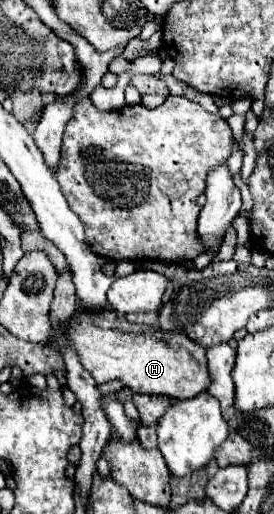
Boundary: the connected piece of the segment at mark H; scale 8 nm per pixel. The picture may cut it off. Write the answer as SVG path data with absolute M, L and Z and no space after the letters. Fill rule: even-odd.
M80 304L74 312L72 322L66 324L64 336L70 342L70 346L76 350L82 366L96 378L98 384L120 380L130 392L140 394L164 394L170 398L194 398L206 386L210 386L210 374L206 370L206 356L204 348L190 340L186 332L172 330L164 332L160 328L144 326L144 324L132 324L124 316L118 318L116 310L110 306L98 312L82 312ZM96 344L108 344L108 350L104 346Z

